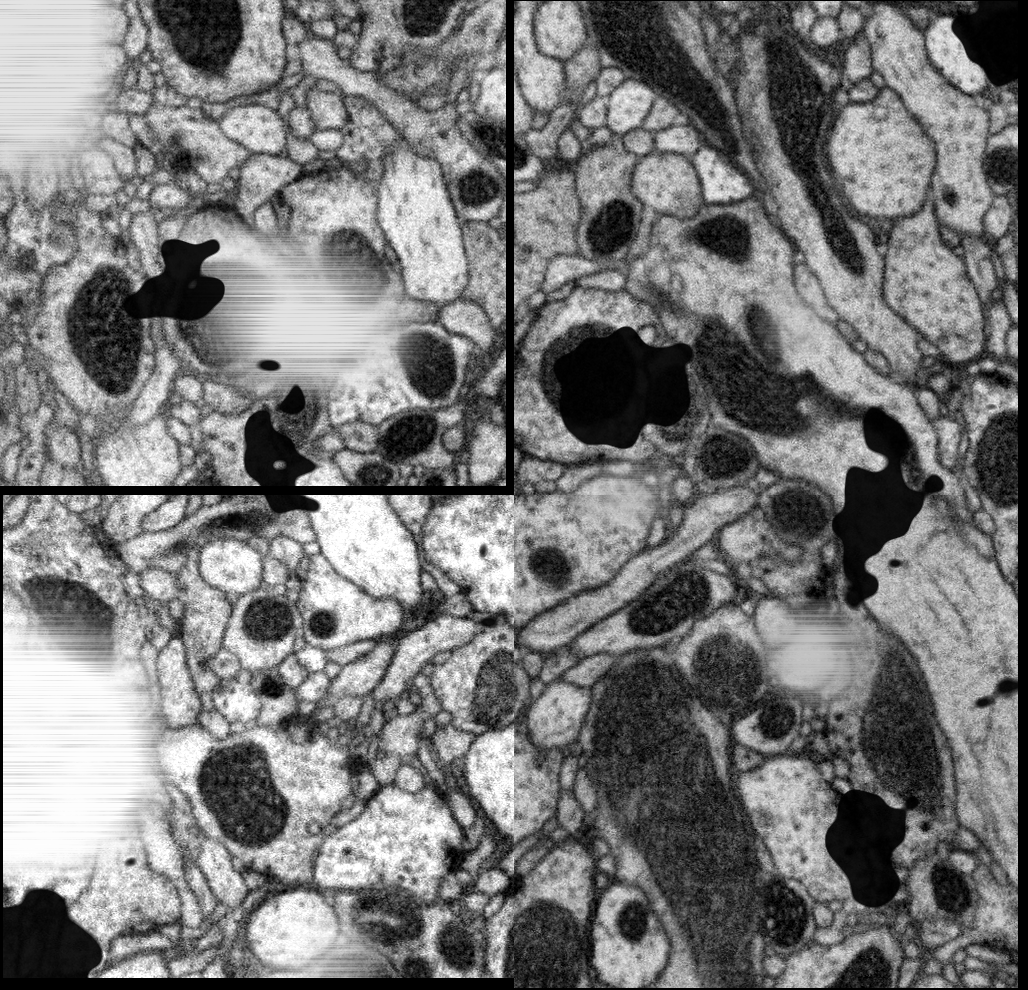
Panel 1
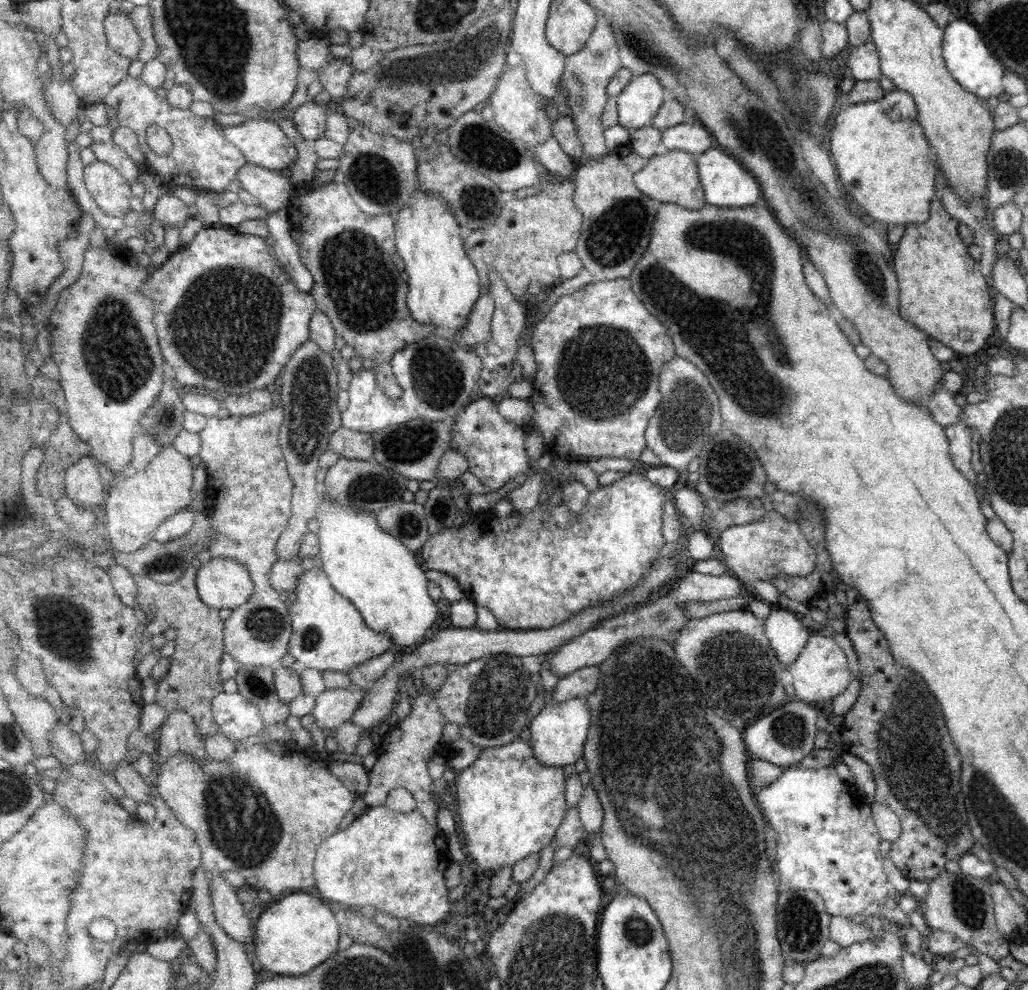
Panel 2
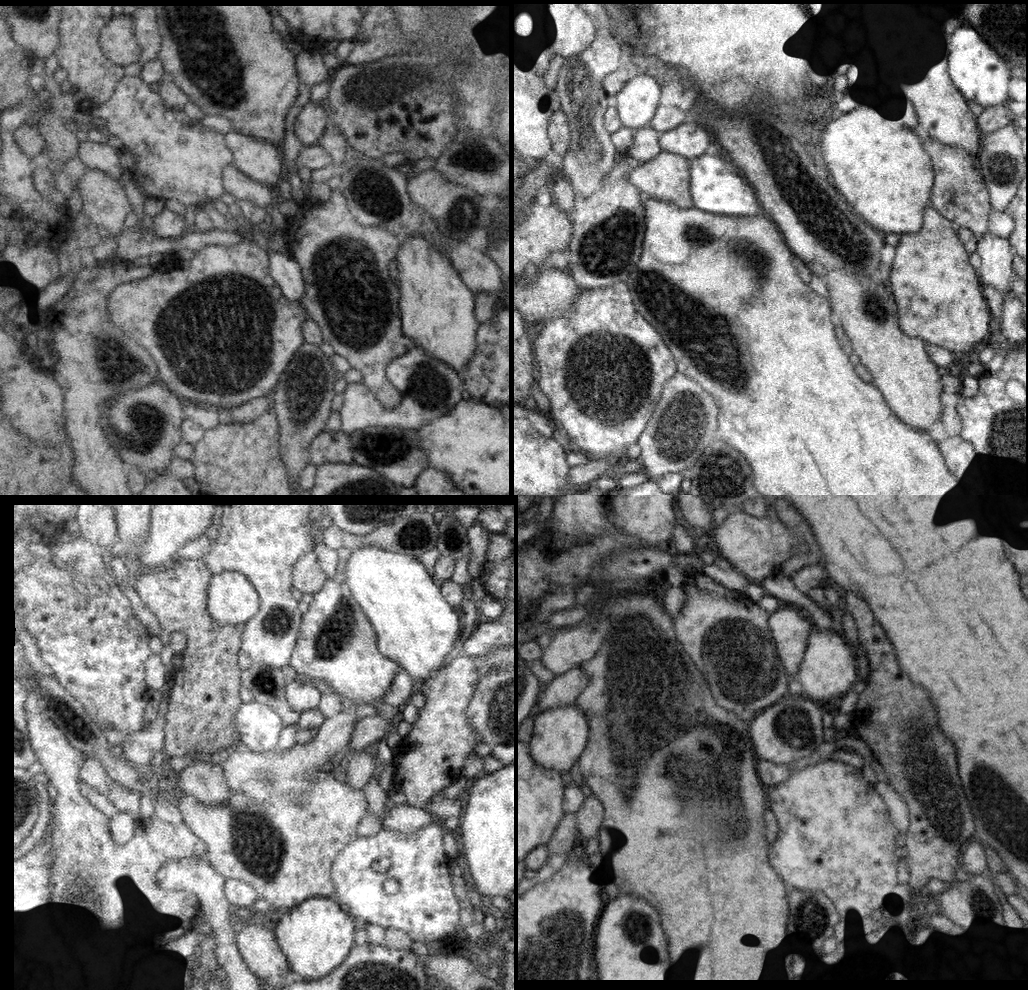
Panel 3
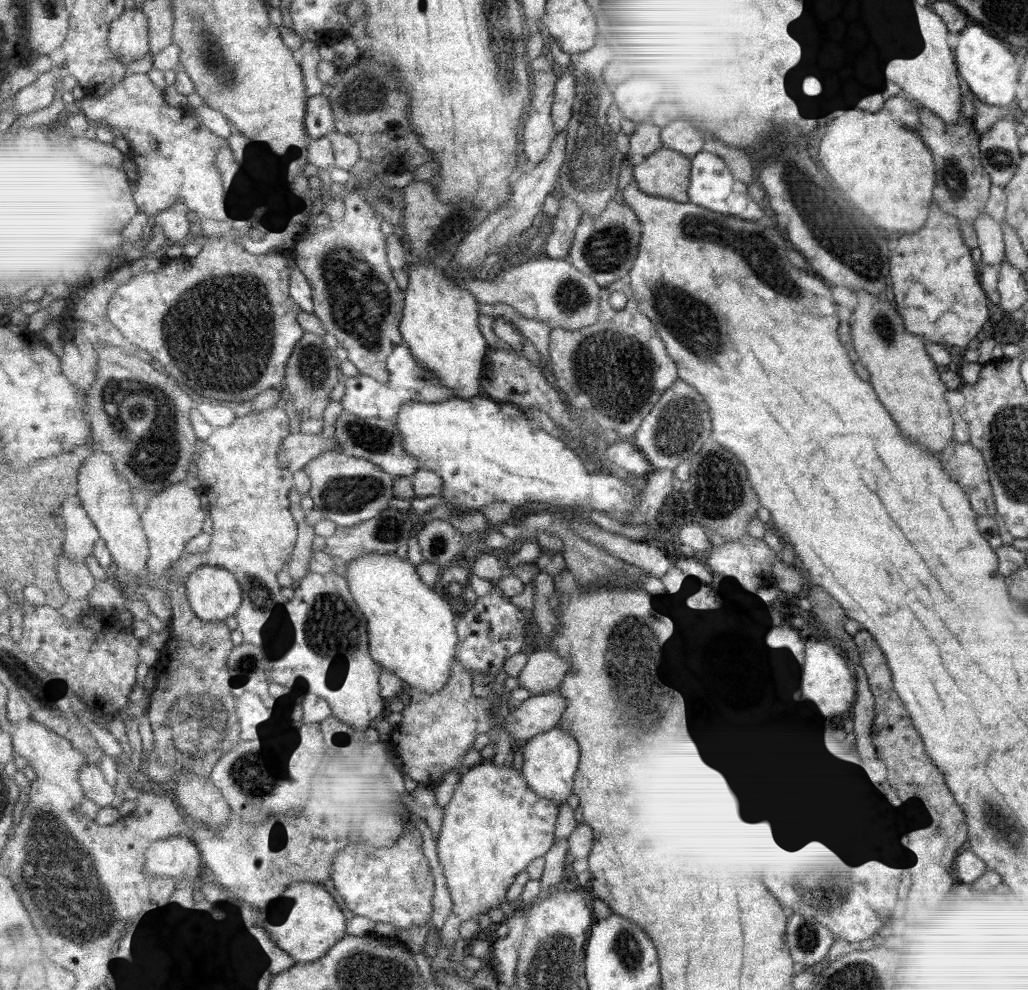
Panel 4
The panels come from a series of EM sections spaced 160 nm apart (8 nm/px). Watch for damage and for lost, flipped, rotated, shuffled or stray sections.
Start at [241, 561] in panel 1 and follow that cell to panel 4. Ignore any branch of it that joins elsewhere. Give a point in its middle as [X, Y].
[215, 594]

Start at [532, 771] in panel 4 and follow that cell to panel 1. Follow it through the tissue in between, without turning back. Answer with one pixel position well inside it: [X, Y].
[555, 720]

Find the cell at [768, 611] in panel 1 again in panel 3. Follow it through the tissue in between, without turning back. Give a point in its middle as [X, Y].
[788, 630]

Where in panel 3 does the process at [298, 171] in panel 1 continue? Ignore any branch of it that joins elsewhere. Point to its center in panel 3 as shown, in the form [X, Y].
[238, 185]

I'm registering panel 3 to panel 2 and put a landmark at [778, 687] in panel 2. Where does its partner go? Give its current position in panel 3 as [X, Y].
[782, 677]

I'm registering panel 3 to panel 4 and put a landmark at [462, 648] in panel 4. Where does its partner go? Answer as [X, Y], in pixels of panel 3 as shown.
[476, 657]

